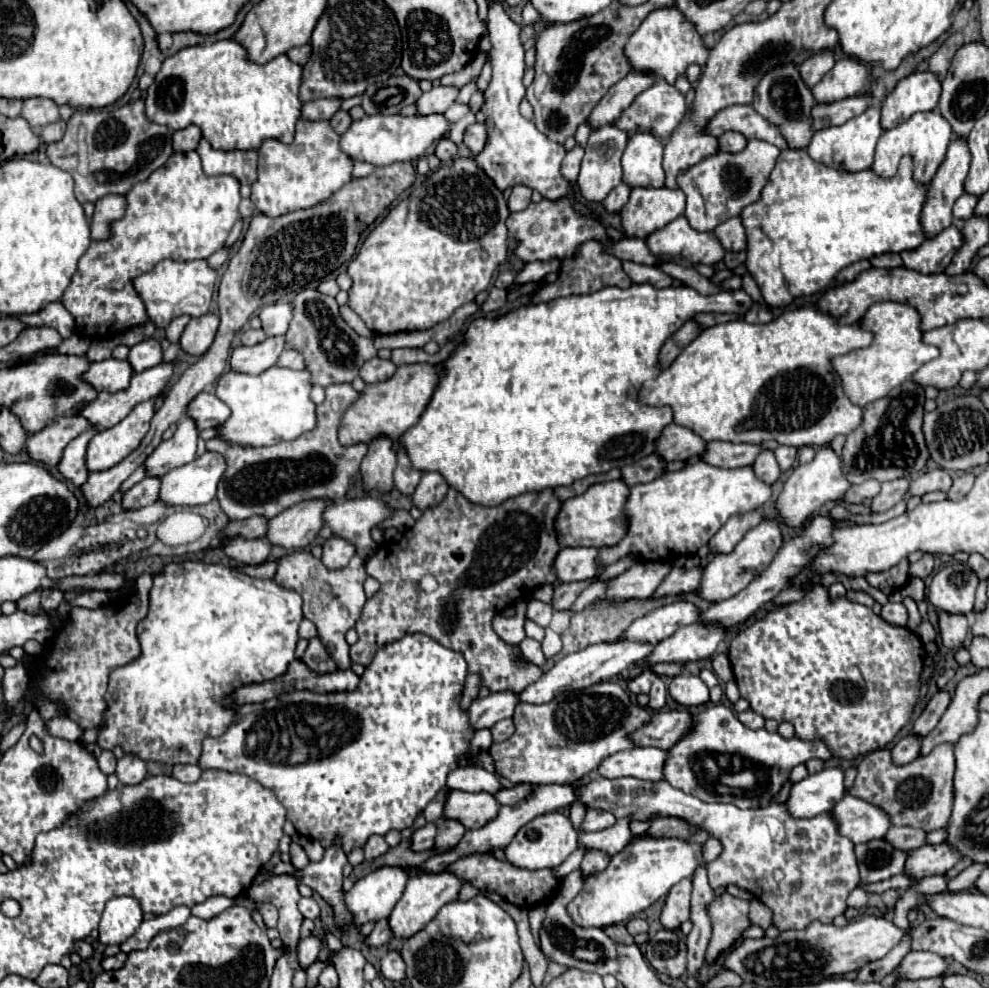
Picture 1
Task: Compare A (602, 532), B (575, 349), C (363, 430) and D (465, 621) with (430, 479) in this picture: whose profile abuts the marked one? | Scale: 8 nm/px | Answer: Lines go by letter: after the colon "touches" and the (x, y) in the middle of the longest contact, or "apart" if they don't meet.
A: apart
B: touches (440, 474)
C: apart
D: touches (440, 503)

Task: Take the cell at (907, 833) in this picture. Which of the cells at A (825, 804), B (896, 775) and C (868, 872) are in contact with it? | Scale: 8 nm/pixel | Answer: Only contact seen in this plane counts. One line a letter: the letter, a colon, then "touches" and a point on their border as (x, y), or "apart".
A: apart
B: touches (910, 826)
C: touches (894, 846)

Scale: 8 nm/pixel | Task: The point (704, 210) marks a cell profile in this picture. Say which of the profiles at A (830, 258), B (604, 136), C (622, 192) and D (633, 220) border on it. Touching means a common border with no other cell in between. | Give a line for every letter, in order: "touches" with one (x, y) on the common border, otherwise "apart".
A: touches (762, 187)
B: apart
C: apart
D: touches (685, 199)

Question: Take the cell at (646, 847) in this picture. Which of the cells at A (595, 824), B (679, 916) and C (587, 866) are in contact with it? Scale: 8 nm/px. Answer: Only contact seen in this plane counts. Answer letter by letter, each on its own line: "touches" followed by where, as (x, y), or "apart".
A: apart
B: touches (676, 883)
C: touches (600, 871)

